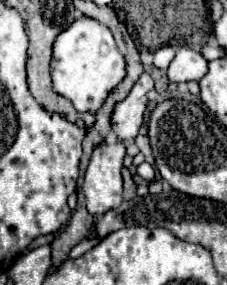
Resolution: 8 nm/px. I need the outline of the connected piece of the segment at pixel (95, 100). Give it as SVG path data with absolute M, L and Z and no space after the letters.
M80 17L56 37L50 73L54 91L72 101L78 113L96 113L102 107L108 93L124 79L126 65L116 49L110 29L94 19Z

